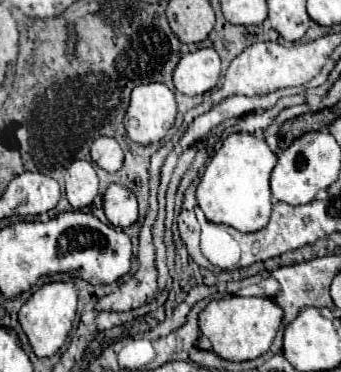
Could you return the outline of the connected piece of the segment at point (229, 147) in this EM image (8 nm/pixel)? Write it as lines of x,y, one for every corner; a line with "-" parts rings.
248,132
230,134
220,150
212,156
196,190
196,200
204,216
214,224
226,224
240,232
256,232
264,228
272,210
268,178
274,164
276,154
270,150
266,140

